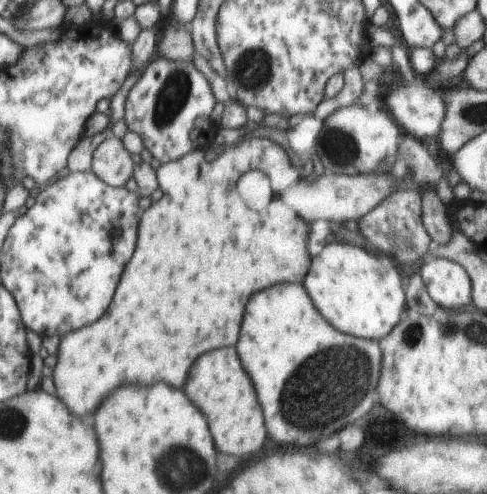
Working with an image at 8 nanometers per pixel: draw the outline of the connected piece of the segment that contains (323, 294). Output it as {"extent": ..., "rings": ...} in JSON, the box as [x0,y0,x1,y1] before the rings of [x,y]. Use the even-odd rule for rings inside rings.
{"extent":[302,240,405,340],"rings":[[[331,240],[313,256],[302,281],[305,293],[319,315],[337,331],[358,338],[379,340],[395,329],[405,311],[401,277],[379,254],[367,253],[353,244]]]}

